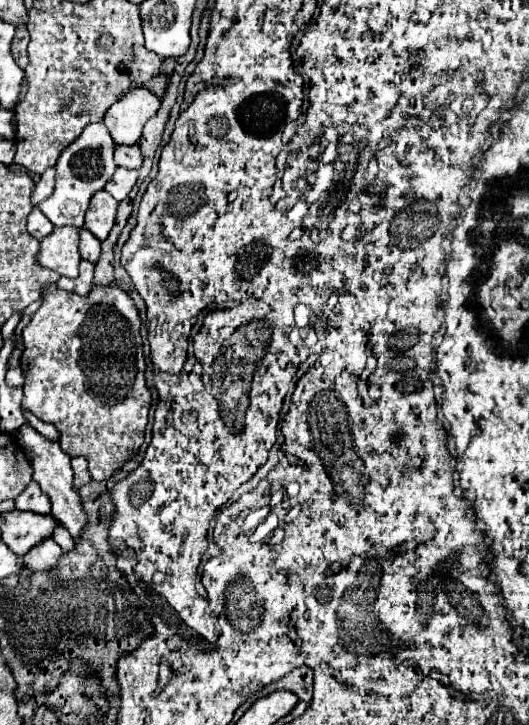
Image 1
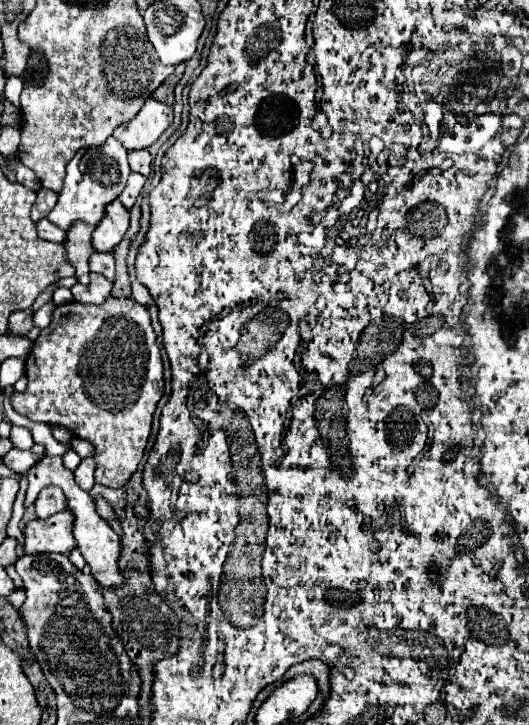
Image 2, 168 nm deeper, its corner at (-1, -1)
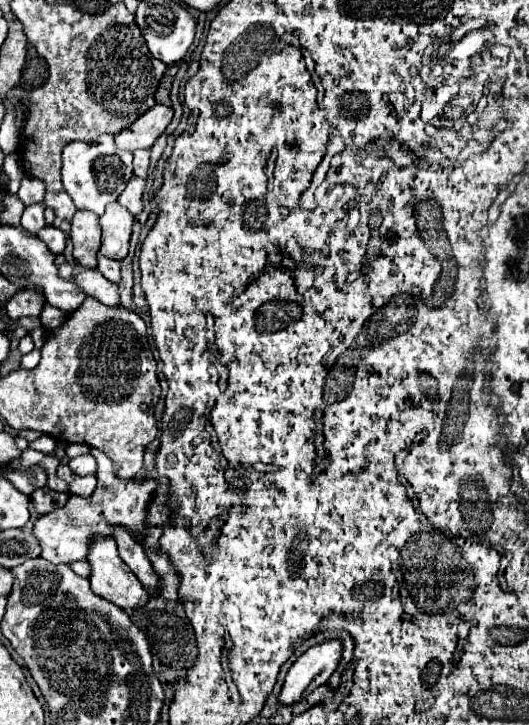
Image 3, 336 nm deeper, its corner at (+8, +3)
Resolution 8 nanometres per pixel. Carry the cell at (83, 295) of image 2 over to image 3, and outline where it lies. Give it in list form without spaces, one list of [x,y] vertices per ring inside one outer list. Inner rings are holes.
[[[80,270],[80,274],[74,278],[78,288],[86,292],[88,296],[100,300],[106,306],[118,306],[118,284],[110,284],[98,270]]]

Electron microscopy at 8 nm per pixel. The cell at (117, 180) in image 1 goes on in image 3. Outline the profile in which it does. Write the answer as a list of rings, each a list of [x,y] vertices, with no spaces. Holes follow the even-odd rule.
[[[132,176],[126,190],[122,192],[122,196],[118,196],[118,204],[122,204],[124,208],[130,210],[130,214],[138,214],[142,210],[142,192],[144,192],[146,182],[138,176]]]

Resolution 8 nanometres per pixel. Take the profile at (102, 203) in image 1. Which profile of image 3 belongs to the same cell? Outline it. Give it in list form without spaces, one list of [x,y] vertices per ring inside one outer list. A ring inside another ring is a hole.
[[[112,202],[106,206],[104,216],[100,218],[100,228],[102,228],[100,254],[102,256],[122,260],[128,254],[132,222],[134,222],[134,216],[118,202]]]

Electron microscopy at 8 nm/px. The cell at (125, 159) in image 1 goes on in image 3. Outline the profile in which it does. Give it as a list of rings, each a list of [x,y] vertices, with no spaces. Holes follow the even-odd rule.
[[[136,150],[134,152],[134,174],[140,178],[146,178],[148,162],[150,162],[150,152],[148,150]]]

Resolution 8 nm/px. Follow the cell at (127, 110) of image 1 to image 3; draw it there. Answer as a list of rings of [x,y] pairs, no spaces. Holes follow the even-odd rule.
[[[154,104],[148,112],[144,112],[130,128],[124,128],[122,132],[114,134],[114,142],[122,150],[138,150],[138,148],[150,148],[154,140],[166,130],[166,126],[172,120],[172,108]]]

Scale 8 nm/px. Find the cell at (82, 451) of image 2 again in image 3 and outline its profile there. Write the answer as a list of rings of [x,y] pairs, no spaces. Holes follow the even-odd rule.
[[[91,447],[90,452],[96,462],[100,462],[98,486],[96,486],[94,494],[88,498],[70,496],[62,508],[58,508],[56,512],[48,512],[48,514],[40,516],[32,528],[36,540],[40,542],[40,550],[42,550],[40,556],[52,564],[62,564],[62,562],[70,564],[74,560],[86,560],[86,548],[88,548],[90,538],[94,534],[110,536],[112,524],[126,526],[132,536],[144,532],[146,508],[148,508],[148,502],[152,500],[152,494],[156,490],[156,482],[152,482],[152,480],[142,482],[142,484],[132,482],[132,480],[124,482],[124,480],[116,478],[114,464],[102,452],[98,452],[93,447]]]

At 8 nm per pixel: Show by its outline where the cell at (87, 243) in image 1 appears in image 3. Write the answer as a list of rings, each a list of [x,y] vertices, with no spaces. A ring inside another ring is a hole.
[[[98,254],[98,266],[96,270],[106,276],[110,282],[118,282],[120,280],[120,262],[118,260],[112,260],[112,258],[106,258],[102,254]]]

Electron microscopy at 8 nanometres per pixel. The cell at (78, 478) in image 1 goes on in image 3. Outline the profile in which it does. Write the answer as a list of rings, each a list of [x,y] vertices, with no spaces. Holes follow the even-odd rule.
[[[84,454],[84,456],[78,456],[74,460],[70,460],[70,468],[74,474],[78,476],[86,476],[86,474],[94,474],[98,470],[96,466],[96,460],[90,456],[90,454]]]

